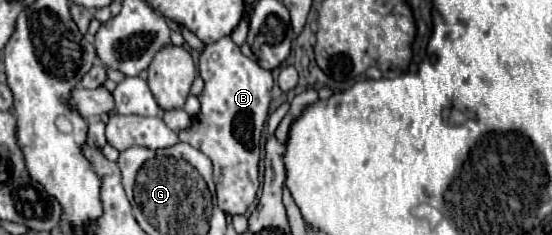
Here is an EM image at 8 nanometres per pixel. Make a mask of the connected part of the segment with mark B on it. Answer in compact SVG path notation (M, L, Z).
M230 36L204 46L198 70L204 78L204 90L198 96L200 112L192 116L192 124L180 130L178 136L180 142L192 144L212 160L220 210L232 216L244 214L260 188L260 134L272 100L272 74L246 58Z

